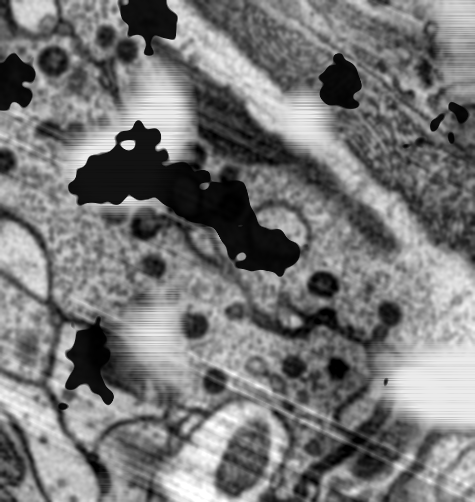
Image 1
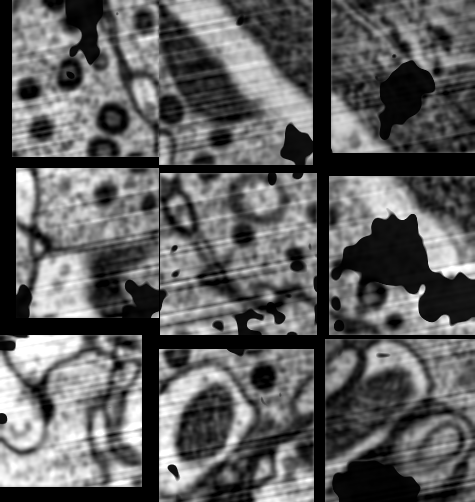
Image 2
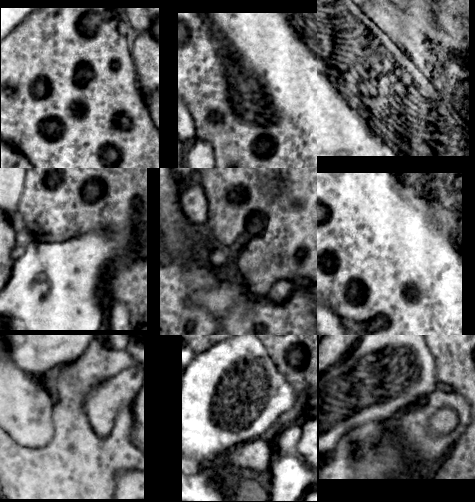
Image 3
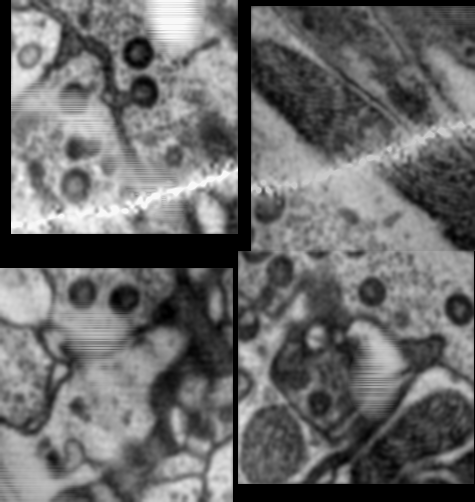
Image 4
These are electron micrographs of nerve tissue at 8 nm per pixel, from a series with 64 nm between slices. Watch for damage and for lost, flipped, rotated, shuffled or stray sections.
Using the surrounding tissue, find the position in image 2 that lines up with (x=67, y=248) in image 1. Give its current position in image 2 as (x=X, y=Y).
(x=59, y=177)

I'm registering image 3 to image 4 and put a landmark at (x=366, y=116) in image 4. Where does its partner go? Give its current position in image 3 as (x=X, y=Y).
(x=369, y=43)

